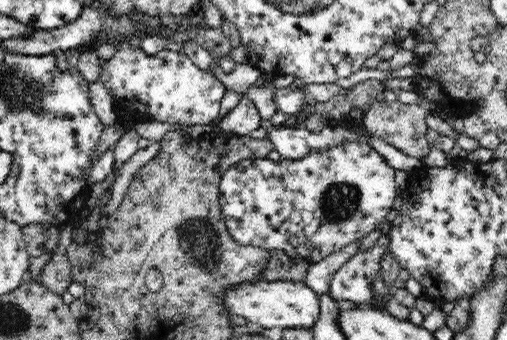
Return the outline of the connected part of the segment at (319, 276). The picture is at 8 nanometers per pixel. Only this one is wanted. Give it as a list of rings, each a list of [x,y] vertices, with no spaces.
[[[359,240],[346,245],[340,251],[321,259],[318,263],[310,264],[303,283],[306,284],[320,299],[329,291],[330,283],[334,274],[342,267],[348,259],[359,252]]]

